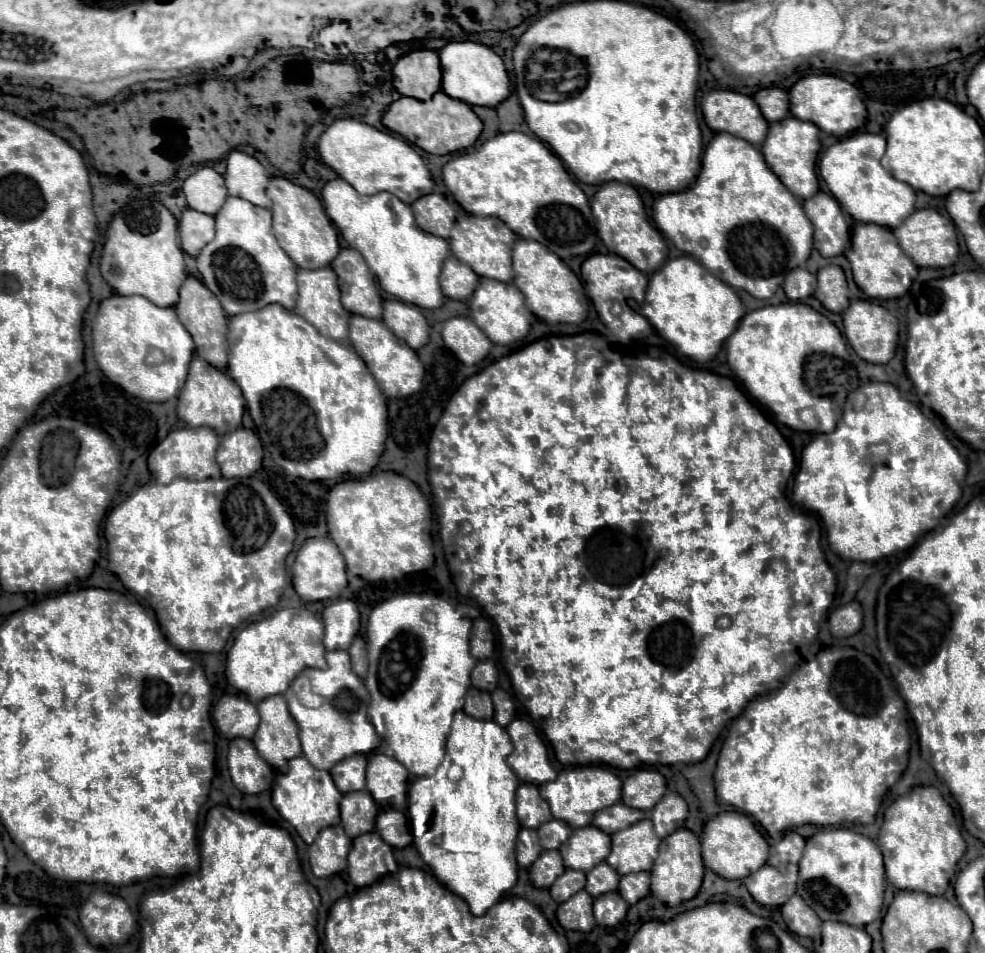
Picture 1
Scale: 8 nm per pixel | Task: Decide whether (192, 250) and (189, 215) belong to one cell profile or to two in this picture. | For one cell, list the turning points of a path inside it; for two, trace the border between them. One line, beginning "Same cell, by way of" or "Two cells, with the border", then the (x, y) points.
Same cell, by way of (186, 233)

